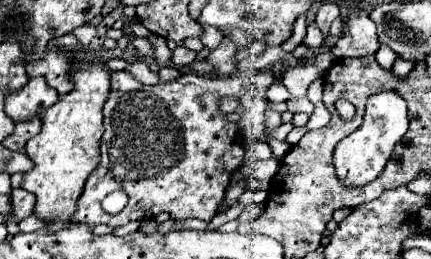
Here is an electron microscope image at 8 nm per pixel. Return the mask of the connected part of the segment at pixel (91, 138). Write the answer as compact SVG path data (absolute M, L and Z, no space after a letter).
M102 60L88 62L80 70L70 70L68 78L74 88L42 112L42 130L30 138L24 148L34 168L24 174L22 188L36 196L34 214L48 220L52 230L60 230L68 224L68 218L74 214L72 210L76 210L76 198L82 194L86 178L100 160L98 142L104 132L102 106L110 90L110 70Z

